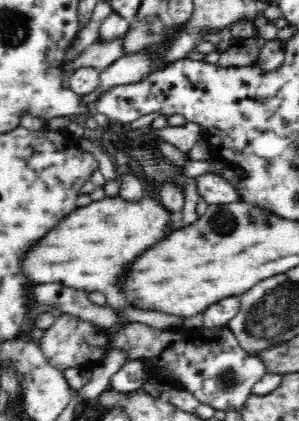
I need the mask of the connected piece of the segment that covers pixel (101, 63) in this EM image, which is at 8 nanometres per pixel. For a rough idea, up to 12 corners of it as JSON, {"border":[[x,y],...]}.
{"border":[[98,38],[74,61],[63,62],[63,74],[81,67],[98,71],[124,55],[123,39]]}

